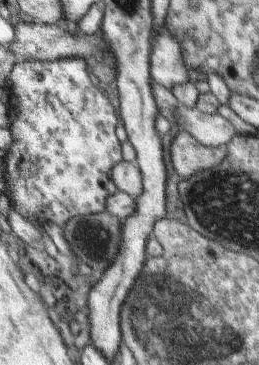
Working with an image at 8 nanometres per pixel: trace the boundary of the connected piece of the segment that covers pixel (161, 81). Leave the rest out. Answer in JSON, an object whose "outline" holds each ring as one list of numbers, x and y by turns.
{"outline":[[160,26,152,42,150,52,150,74,152,81,170,90,176,83,188,81,187,66,181,55,181,46,176,37,166,28]]}

